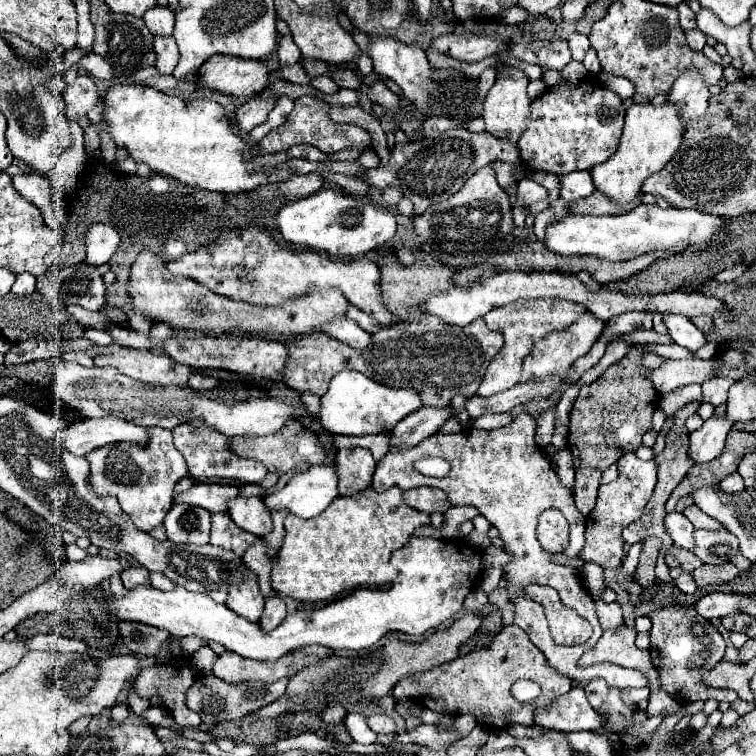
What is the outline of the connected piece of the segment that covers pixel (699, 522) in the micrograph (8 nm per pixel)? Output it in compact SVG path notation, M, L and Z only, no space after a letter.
M689 505L683 515L695 525L695 527L703 527L703 529L719 529L719 521L715 521L713 517L709 517L707 513L703 513L697 505Z

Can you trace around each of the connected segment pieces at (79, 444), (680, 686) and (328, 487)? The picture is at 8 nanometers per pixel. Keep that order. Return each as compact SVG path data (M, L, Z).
M105 417L105 419L81 419L71 425L67 425L59 435L59 443L71 451L73 455L87 455L89 451L117 443L117 441L131 441L137 445L147 443L147 429L139 427L135 423L117 419L117 417Z
M681 605L657 609L649 615L649 619L653 623L649 631L651 635L649 653L653 665L659 671L663 691L667 691L679 703L707 701L707 699L717 699L719 703L721 701L733 703L737 699L737 693L733 689L713 689L703 683L703 675L709 669L713 669L725 655L725 641L709 621L697 615L693 607L681 607Z
M311 465L307 471L297 473L289 483L269 495L269 509L289 509L297 517L311 519L323 513L337 497L335 465Z

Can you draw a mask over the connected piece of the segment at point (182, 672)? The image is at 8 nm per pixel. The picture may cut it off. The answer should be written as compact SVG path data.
M173 659L161 667L151 665L147 669L141 669L135 679L135 693L145 699L159 695L165 707L173 713L179 727L199 727L199 715L187 709L183 699L183 691L187 691L195 679L197 675L185 659Z

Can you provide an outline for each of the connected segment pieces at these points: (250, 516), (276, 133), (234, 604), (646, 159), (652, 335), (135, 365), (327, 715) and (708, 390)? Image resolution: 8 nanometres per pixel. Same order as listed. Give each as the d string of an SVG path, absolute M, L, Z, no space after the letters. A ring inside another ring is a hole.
M235 497L229 501L229 515L241 529L265 537L271 533L273 523L269 517L269 511L265 509L265 503L261 497Z
M299 97L295 99L295 107L293 111L289 113L289 117L285 119L283 125L279 125L277 129L269 131L257 145L259 153L261 155L267 155L267 153L279 153L279 151L287 151L291 149L293 145L313 145L325 153L335 153L335 151L341 151L341 149L347 149L347 147L357 147L357 149L369 149L371 147L371 135L357 127L357 125L351 125L351 123L335 123L331 117L329 117L329 103L325 103L323 99L319 97Z
M243 565L243 583L229 587L225 605L249 621L259 621L263 613L263 603L265 599L259 591L257 575L247 565Z
M633 103L627 109L623 137L619 141L615 155L609 161L595 165L591 169L595 189L601 191L603 195L607 195L615 203L629 203L629 201L637 199L641 193L643 181L649 175L661 171L671 161L675 151L679 149L681 139L683 139L681 131L683 129L681 129L677 105L663 103L657 107L651 103L645 103L645 105Z
M637 329L637 331L625 333L619 339L627 341L627 343L673 343L669 335L659 335L655 331L645 331L645 329Z
M125 349L115 353L105 353L95 357L97 367L111 365L119 369L119 373L129 375L141 383L157 385L157 387L187 387L191 377L191 367L185 367L171 357L155 355L151 351Z
M337 707L337 709L325 709L323 721L325 721L325 723L331 723L331 725L339 725L345 715L347 715L347 711L341 709L341 707Z
M715 377L711 381L705 381L703 387L703 401L711 403L711 405L721 405L727 401L727 389L733 385L733 379L725 379L725 377Z

